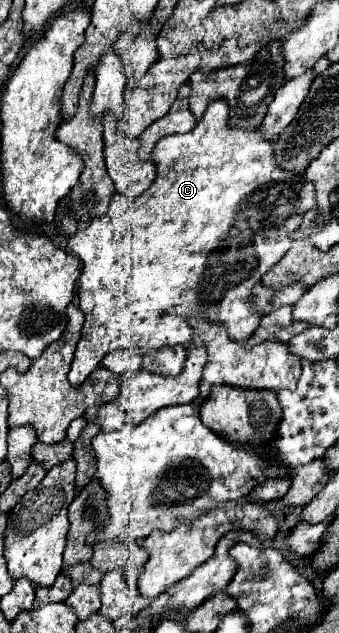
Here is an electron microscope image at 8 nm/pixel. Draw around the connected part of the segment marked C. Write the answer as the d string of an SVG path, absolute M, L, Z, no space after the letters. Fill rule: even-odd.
M218 98L208 104L204 116L190 132L158 140L154 146L156 180L148 190L134 200L114 192L108 212L68 240L68 250L82 260L78 306L86 316L72 370L68 372L72 386L82 384L112 350L150 350L174 344L187 347L200 320L222 320L234 340L252 336L262 320L262 312L252 302L252 288L280 262L278 240L292 240L304 214L316 206L314 186L306 182L306 176L284 170L276 162L274 142L266 140L260 126L254 130L232 128L228 102Z

